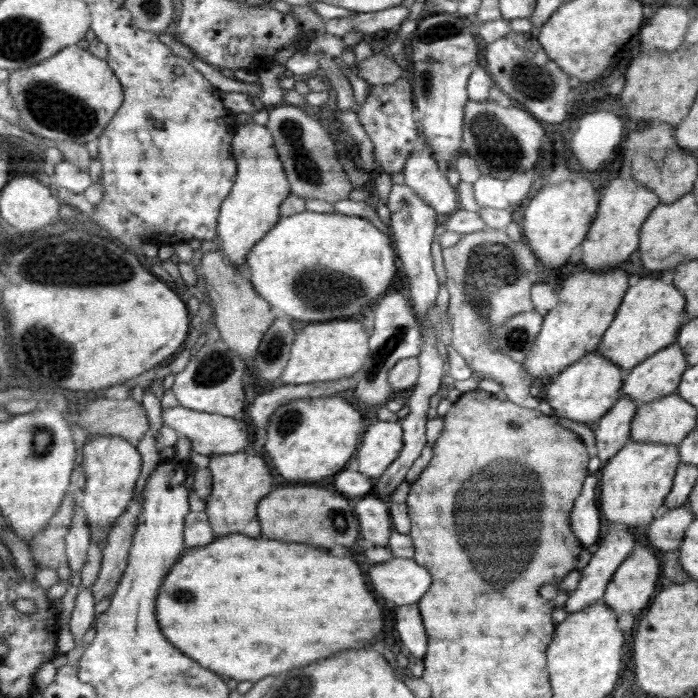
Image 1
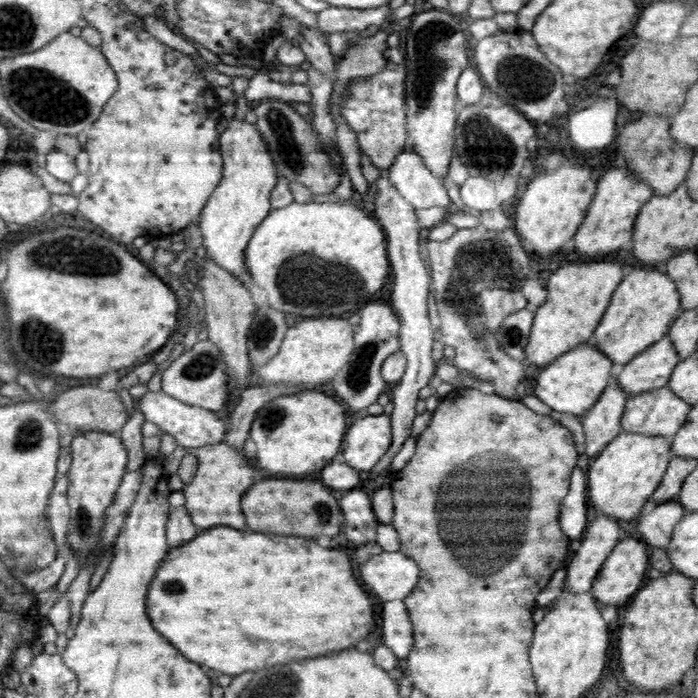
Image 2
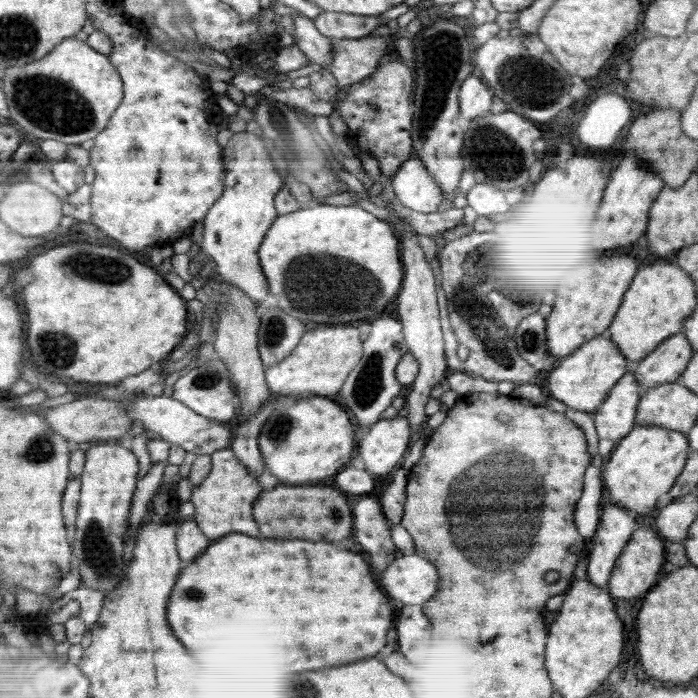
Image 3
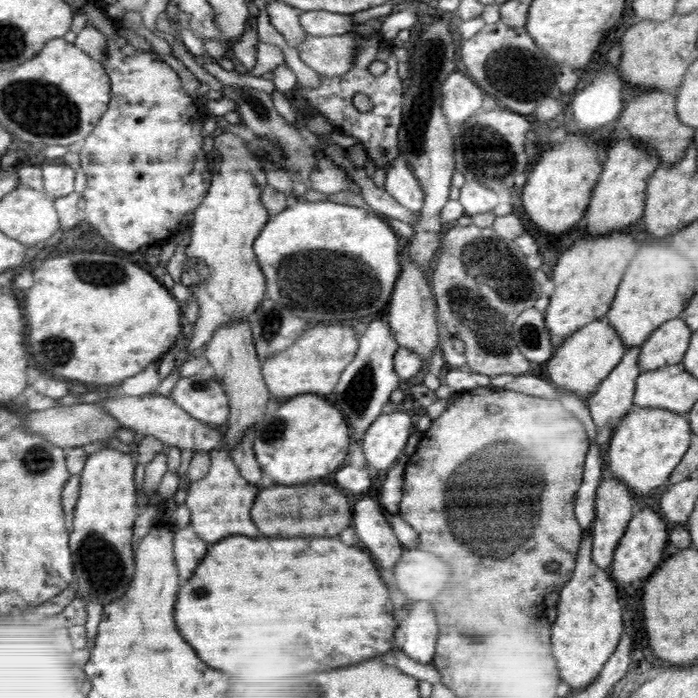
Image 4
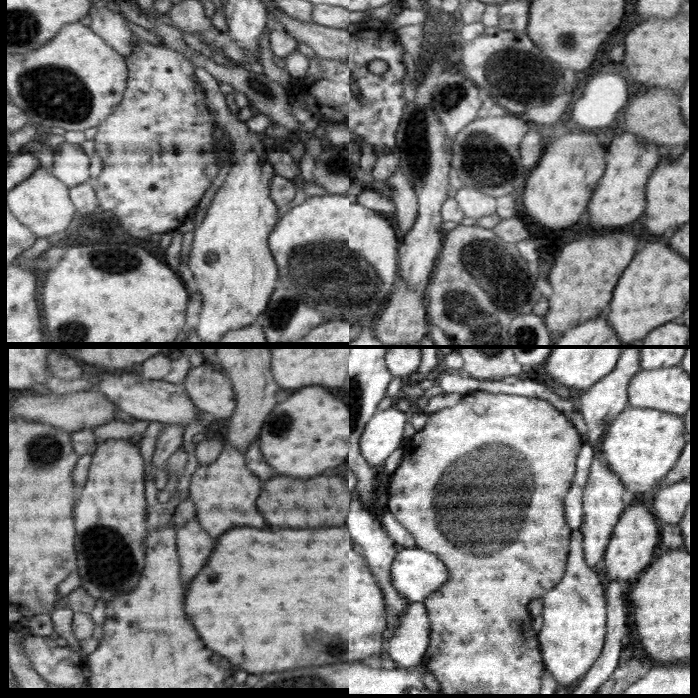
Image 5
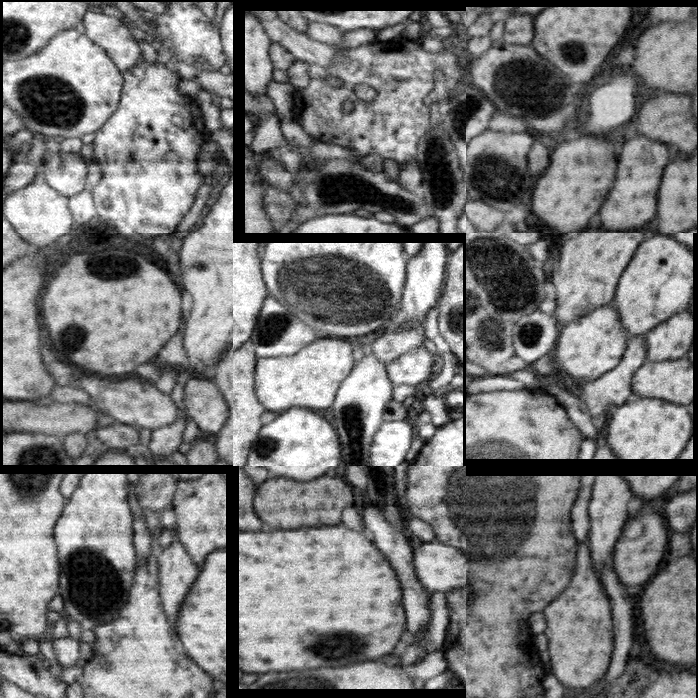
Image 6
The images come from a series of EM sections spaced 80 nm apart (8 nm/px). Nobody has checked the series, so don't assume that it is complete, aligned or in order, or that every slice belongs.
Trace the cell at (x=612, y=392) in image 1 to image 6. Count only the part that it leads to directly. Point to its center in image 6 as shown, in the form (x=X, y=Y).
(x=590, y=347)

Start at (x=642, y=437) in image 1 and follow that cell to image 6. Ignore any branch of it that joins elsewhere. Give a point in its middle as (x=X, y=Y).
(x=679, y=380)

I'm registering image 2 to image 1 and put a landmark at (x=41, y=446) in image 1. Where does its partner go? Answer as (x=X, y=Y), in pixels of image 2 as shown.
(x=28, y=436)

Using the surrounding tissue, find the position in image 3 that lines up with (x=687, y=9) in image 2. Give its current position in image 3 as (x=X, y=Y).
(x=693, y=9)

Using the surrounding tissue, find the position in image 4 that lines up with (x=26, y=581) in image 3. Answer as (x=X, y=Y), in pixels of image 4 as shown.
(x=28, y=586)

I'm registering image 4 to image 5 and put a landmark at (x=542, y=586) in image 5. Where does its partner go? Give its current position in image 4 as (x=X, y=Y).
(x=553, y=582)

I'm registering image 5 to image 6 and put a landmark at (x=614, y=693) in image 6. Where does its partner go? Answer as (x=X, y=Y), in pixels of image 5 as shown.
(x=607, y=679)

